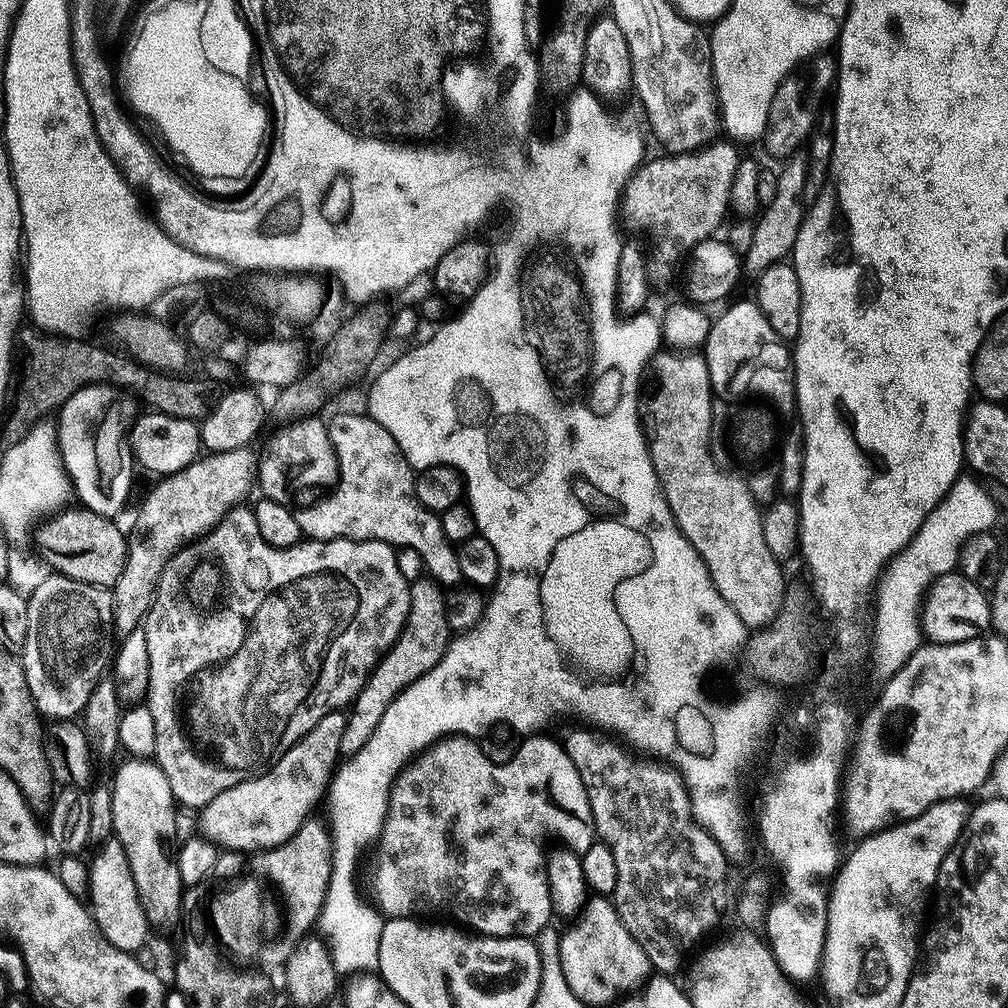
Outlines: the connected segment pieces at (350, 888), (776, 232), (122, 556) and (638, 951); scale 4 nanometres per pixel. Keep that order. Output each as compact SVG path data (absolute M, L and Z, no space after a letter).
M348 849L344 852L344 856L341 856L339 852L335 853L335 856L333 857L333 870L331 872L329 886L327 887L324 902L320 909L316 923L318 930L320 928L324 932L331 932L330 936L332 938L332 944L330 940L330 946L333 953L333 964L337 975L340 976L344 976L344 973L348 971L348 973L358 972L361 970L372 972L379 967L381 932L386 923L383 915L373 905L369 904L368 906L362 903L356 892L356 886L354 884L355 856L356 854L353 849Z
M797 154L787 161L783 171L776 178L774 202L770 202L759 213L753 227L753 241L748 251L743 253L743 267L753 272L753 277L760 277L767 268L789 259L794 242L798 238L798 230L806 215L804 199L804 182L808 173L808 165L803 155Z
M96 516L93 517L86 518L82 521L66 520L60 523L53 532L50 540L44 540L41 544L38 544L38 552L49 567L51 565L57 568L62 575L69 576L69 581L79 582L81 584L97 584L100 588L112 590L115 589L116 584L119 582L120 575L124 570L124 564L127 562L129 541L126 537L124 538L118 529L110 525L113 523Z
M592 898L587 902L586 911L583 913L582 921L584 920L584 925L581 926L580 932L568 932L564 936L564 941L560 944L560 962L558 962L559 967L563 969L566 981L570 986L570 990L574 995L581 1000L582 1003L587 1006L593 1006L593 1004L612 1004L615 1002L619 996L624 996L627 992L632 992L637 988L637 990L643 989L645 985L648 984L650 980L650 973L653 971L652 963L646 958L646 954L642 950L642 946L638 946L636 939L630 934L630 930L626 930L626 926L620 921L620 916L616 912L615 903L608 898Z

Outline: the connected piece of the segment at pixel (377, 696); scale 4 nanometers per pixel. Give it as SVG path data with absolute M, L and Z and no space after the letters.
M431 579L428 584L420 584L417 580L413 580L410 587L412 605L404 629L391 651L372 672L372 677L368 679L364 689L352 701L340 739L341 753L360 752L365 742L374 734L382 714L386 714L386 706L390 706L392 699L437 666L439 660L446 654L450 643L450 635L448 636L450 608L449 605L444 605L445 589L435 579Z

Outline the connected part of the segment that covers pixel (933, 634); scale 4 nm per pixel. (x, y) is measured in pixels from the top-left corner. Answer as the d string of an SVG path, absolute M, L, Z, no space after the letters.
M959 571L942 572L927 585L918 613L919 629L925 641L934 644L953 644L975 640L984 627L989 627L992 610L989 597L975 579L960 575Z

